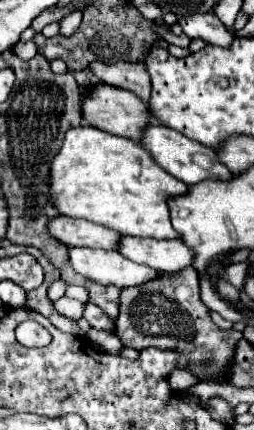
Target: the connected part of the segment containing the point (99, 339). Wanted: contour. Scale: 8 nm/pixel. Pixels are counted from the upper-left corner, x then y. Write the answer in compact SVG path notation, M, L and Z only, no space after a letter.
M89 330L87 338L91 340L91 344L99 350L99 352L107 352L107 354L119 354L121 350L121 340L113 334L113 332L97 332L97 330Z

